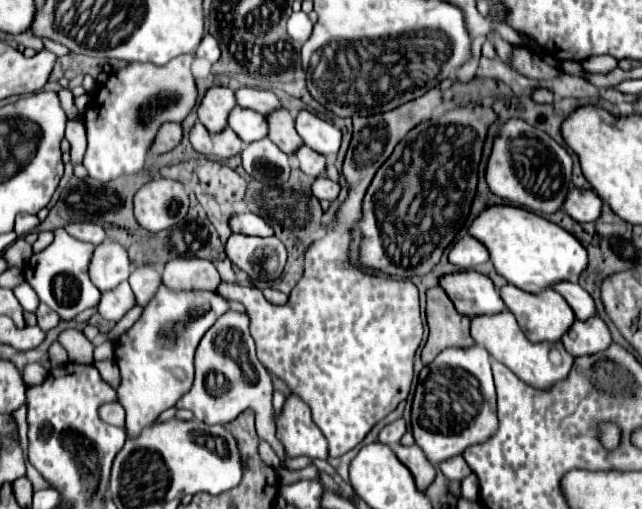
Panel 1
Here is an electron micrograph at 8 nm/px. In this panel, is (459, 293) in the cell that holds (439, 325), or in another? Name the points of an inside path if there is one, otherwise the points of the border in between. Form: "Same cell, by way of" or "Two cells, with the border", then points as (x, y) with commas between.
Two cells, with the border (440, 286), (444, 288), (452, 303), (454, 303), (456, 311), (460, 315), (466, 315), (466, 317), (471, 318)

